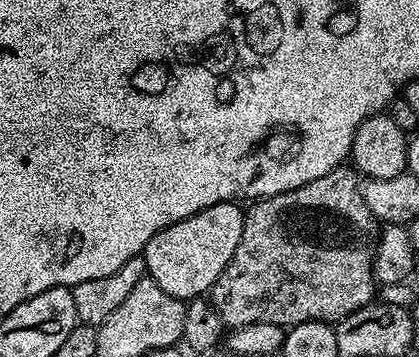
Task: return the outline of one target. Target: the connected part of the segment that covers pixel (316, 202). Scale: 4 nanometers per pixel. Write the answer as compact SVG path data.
M351 165L334 167L325 177L317 177L317 181L309 181L309 185L289 193L254 200L243 217L237 253L233 253L229 265L211 286L211 303L221 313L223 324L231 329L254 323L272 323L284 329L305 321L340 323L349 313L376 298L373 260L380 230L380 224L365 205L361 176Z

